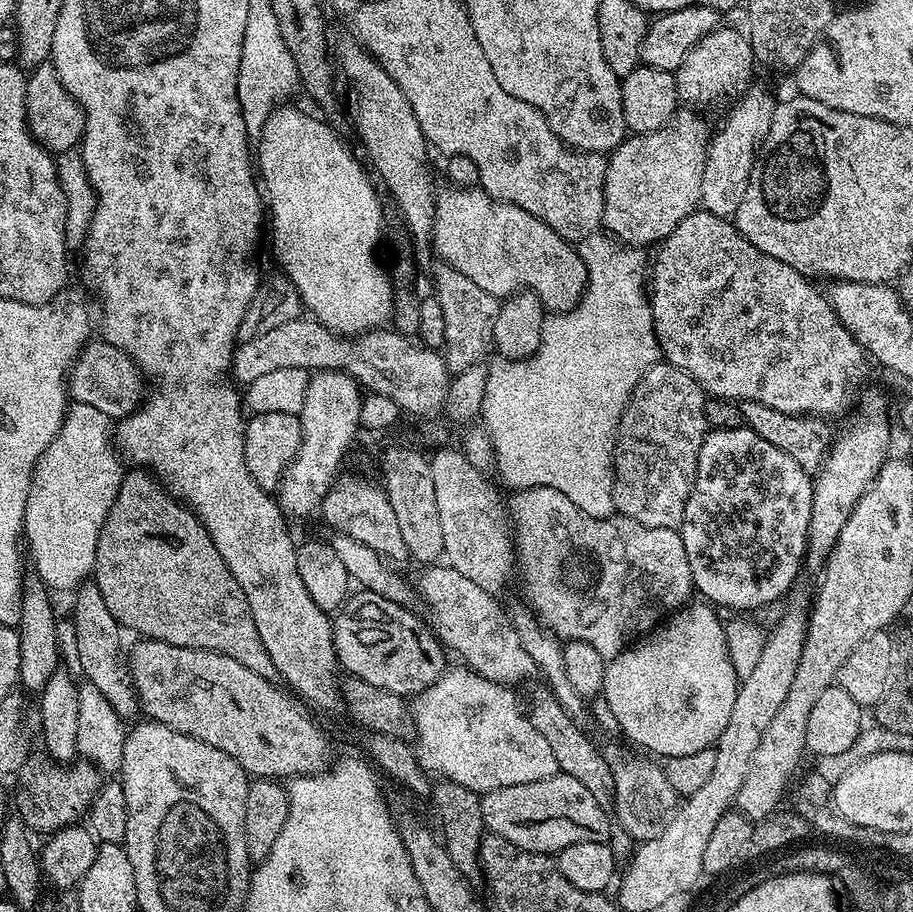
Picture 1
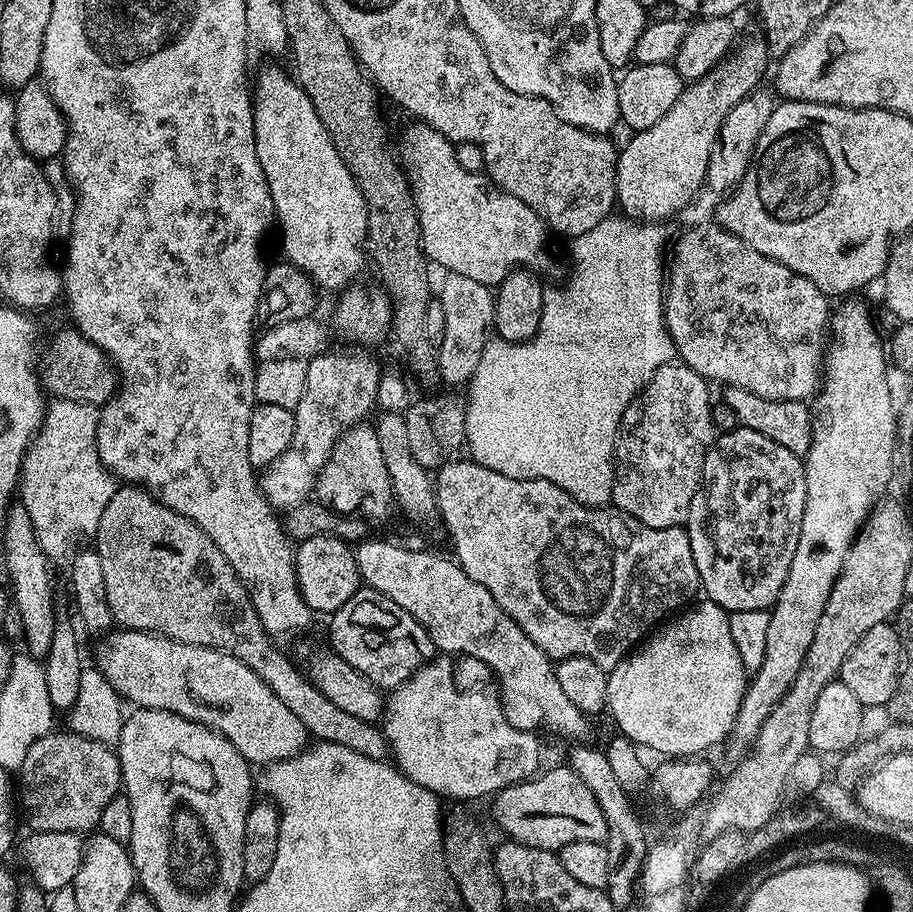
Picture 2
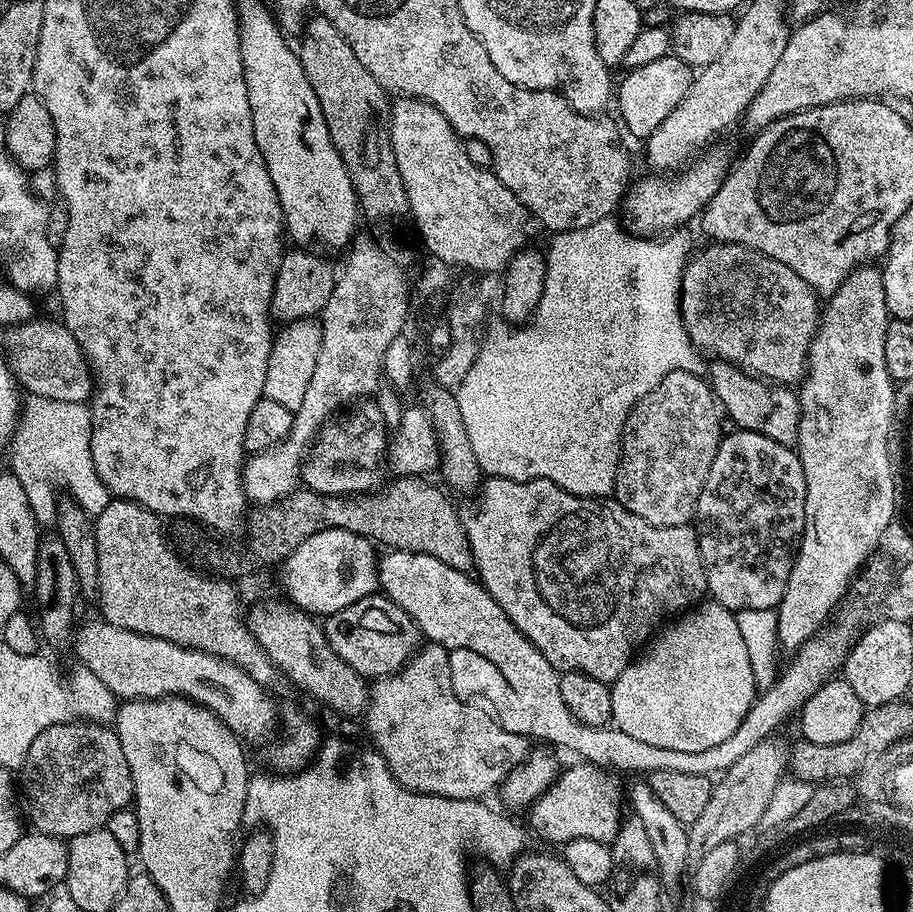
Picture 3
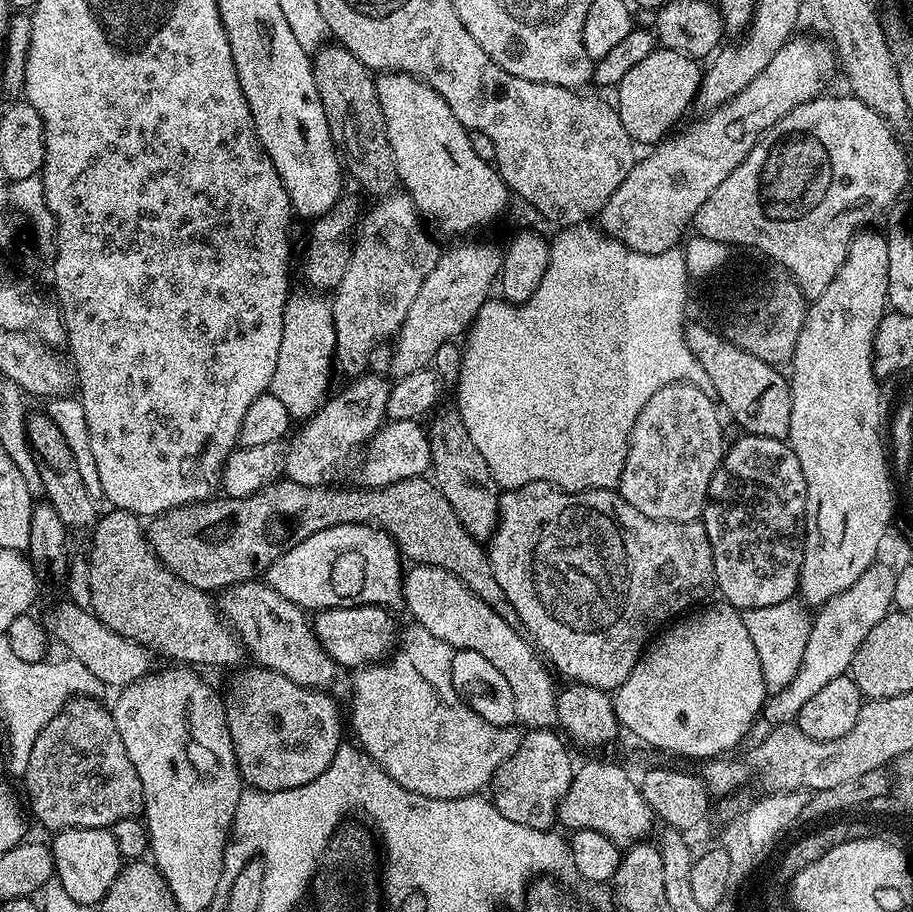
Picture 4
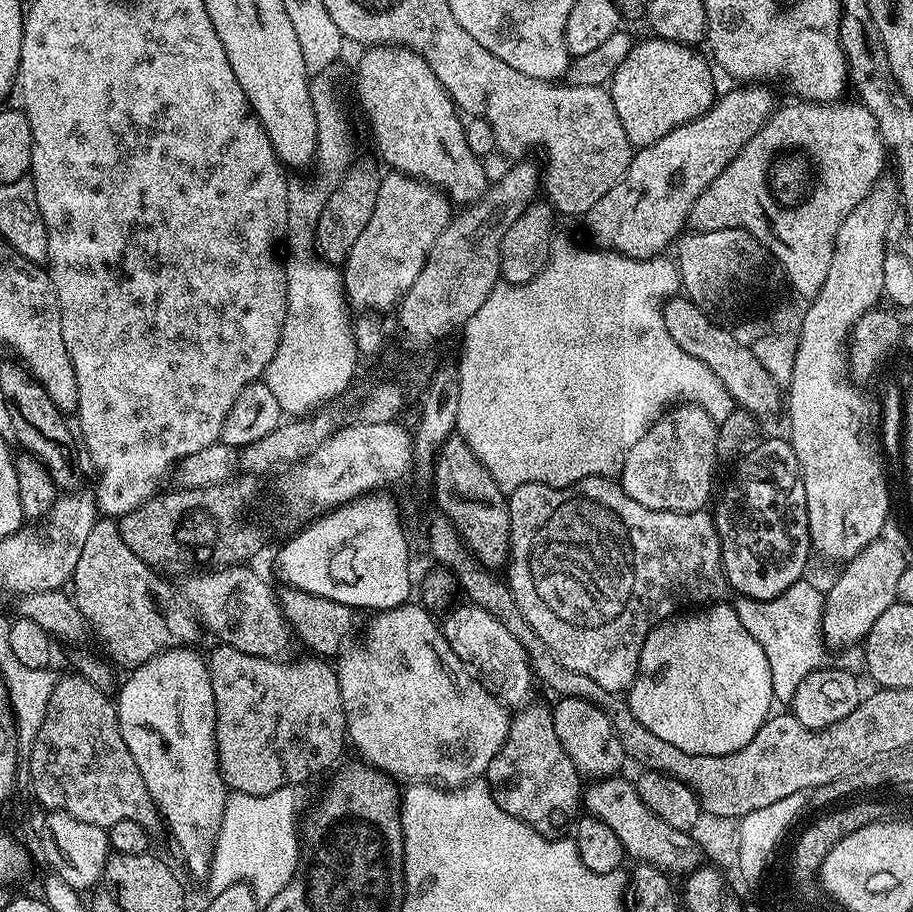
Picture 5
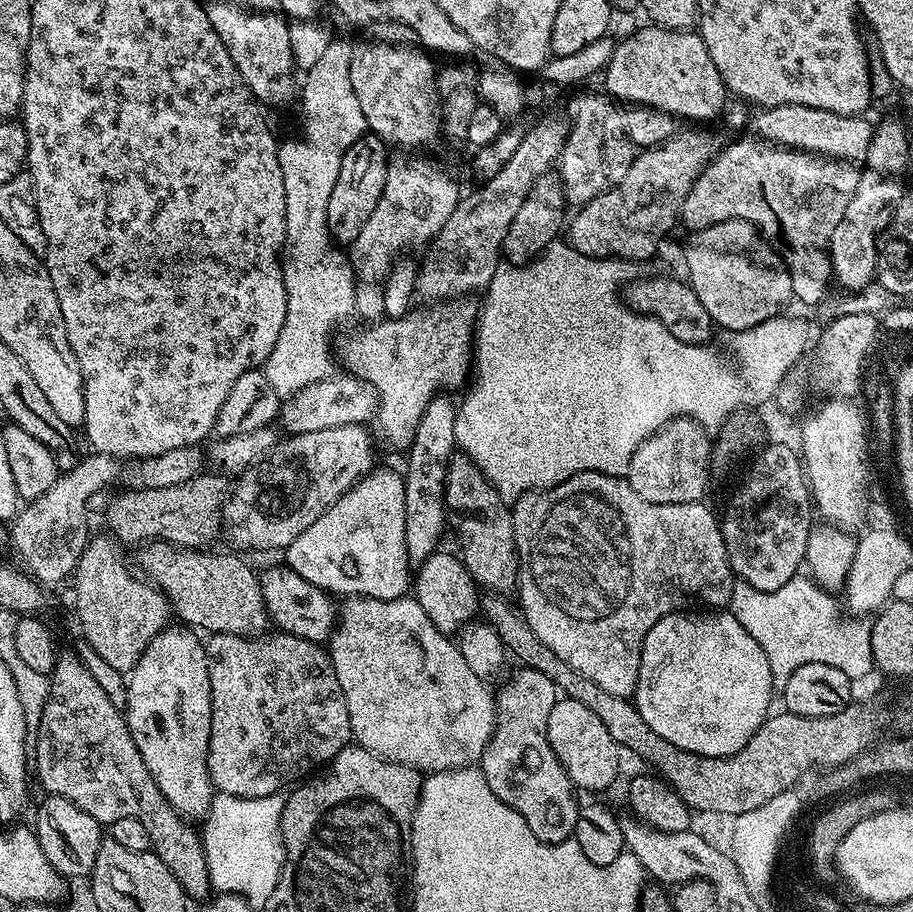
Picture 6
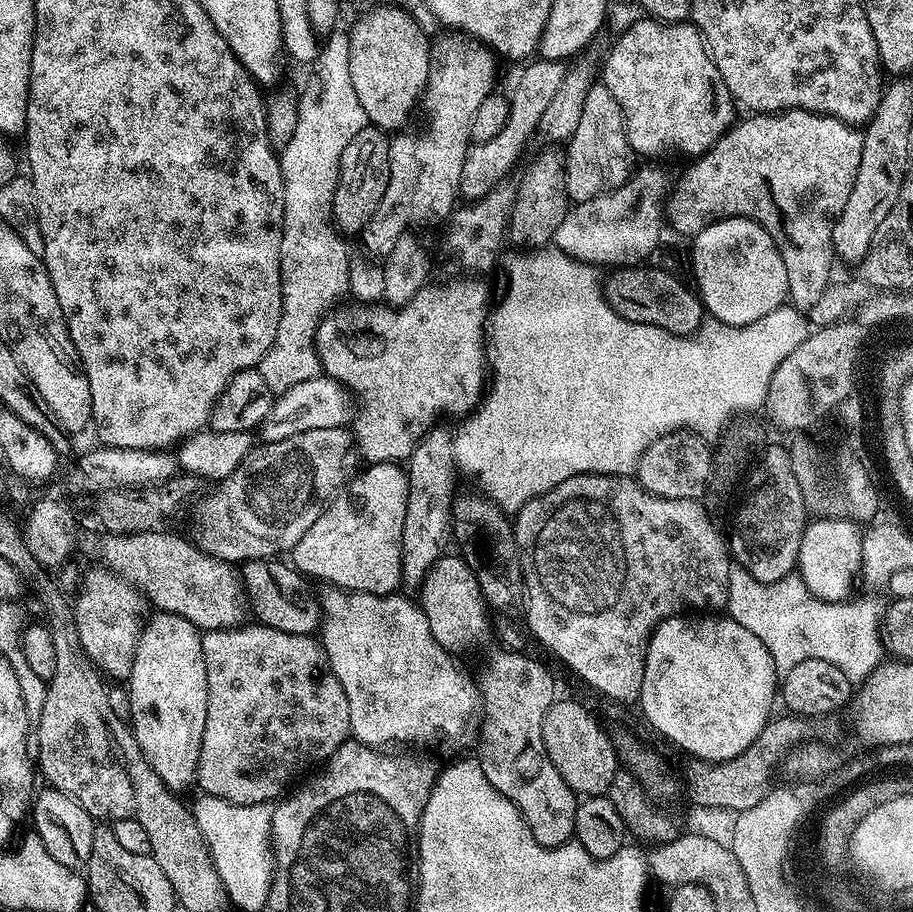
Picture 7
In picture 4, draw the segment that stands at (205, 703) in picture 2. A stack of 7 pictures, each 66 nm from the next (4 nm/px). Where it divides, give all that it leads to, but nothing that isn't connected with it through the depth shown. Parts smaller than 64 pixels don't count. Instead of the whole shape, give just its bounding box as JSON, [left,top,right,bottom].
[46,604,153,690]

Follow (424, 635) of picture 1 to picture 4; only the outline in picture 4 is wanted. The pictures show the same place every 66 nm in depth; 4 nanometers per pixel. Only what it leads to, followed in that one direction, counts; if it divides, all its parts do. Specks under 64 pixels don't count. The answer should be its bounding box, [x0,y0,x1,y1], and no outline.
[311,604,398,670]

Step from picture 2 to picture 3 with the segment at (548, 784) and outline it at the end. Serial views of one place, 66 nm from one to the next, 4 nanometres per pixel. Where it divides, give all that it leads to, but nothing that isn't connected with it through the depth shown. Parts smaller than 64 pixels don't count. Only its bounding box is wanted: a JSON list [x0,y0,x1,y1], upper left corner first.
[527,762,622,846]

